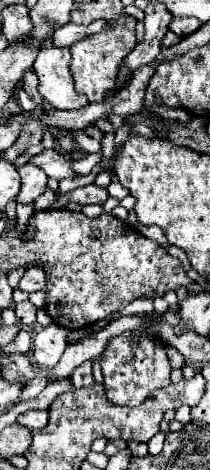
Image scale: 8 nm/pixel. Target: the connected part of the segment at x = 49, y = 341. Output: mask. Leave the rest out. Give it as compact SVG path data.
M50 324L34 334L34 360L40 366L54 368L66 348L66 328Z

